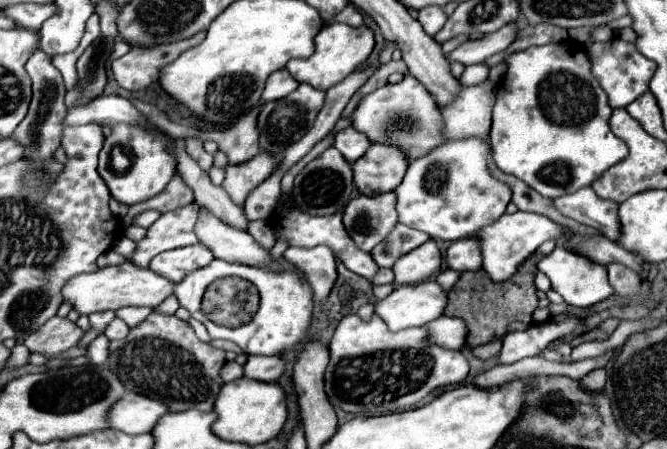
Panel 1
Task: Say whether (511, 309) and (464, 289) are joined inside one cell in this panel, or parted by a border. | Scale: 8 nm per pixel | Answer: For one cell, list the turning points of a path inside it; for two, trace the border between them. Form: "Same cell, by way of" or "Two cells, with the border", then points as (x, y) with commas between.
Same cell, by way of (484, 306)

